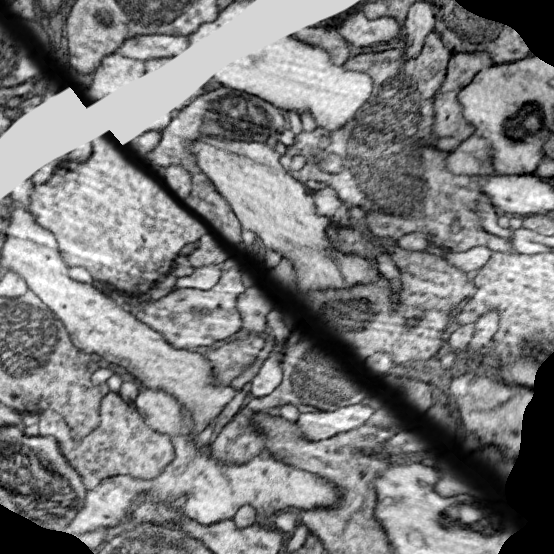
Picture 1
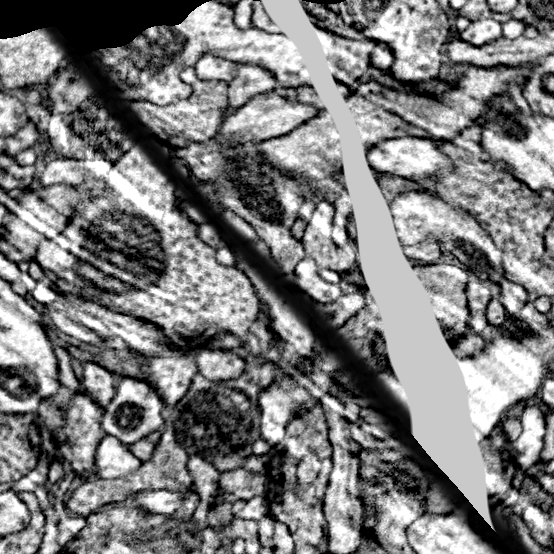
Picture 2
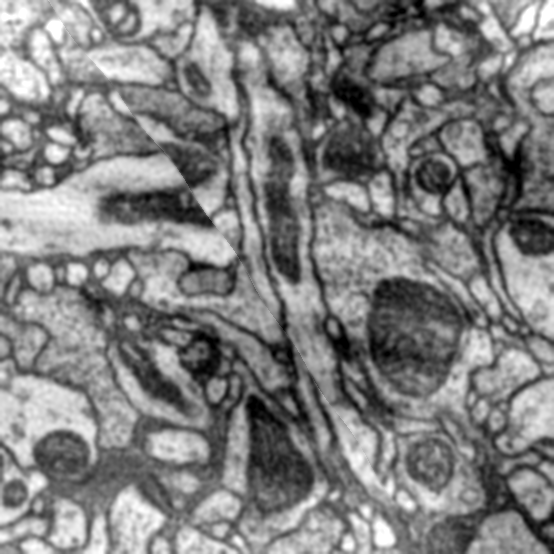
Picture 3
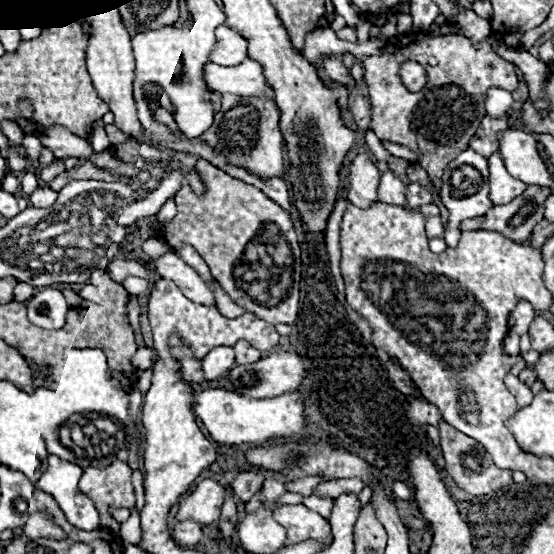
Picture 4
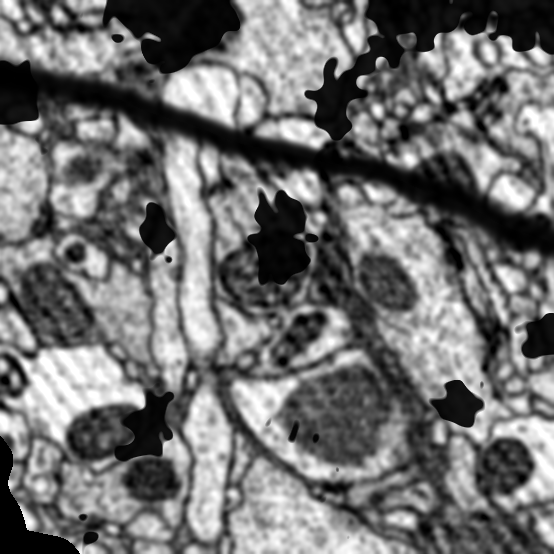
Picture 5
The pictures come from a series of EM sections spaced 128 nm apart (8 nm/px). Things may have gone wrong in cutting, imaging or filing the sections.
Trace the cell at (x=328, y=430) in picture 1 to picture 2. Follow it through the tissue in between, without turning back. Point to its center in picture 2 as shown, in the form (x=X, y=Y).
(x=414, y=157)

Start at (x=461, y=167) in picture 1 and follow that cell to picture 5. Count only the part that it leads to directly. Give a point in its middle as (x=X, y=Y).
(x=253, y=106)

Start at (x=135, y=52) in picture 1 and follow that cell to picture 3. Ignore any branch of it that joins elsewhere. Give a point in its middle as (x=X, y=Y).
(x=464, y=140)

